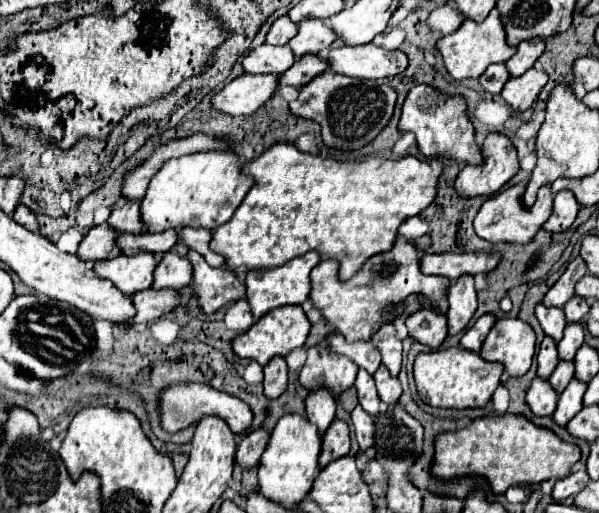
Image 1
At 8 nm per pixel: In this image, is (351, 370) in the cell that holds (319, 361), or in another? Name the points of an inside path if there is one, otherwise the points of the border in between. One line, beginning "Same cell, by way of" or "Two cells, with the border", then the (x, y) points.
Same cell, by way of (350, 366)

